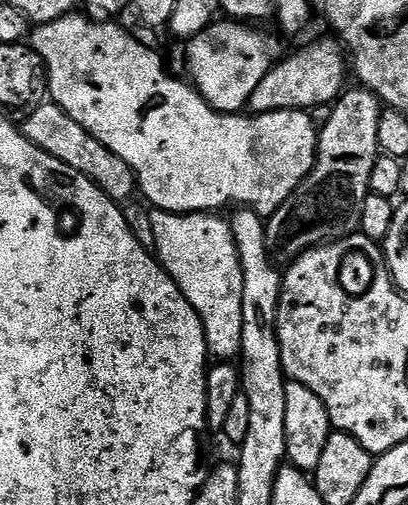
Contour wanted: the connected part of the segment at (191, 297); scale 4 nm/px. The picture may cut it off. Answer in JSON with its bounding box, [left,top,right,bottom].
[149,209,243,361]

